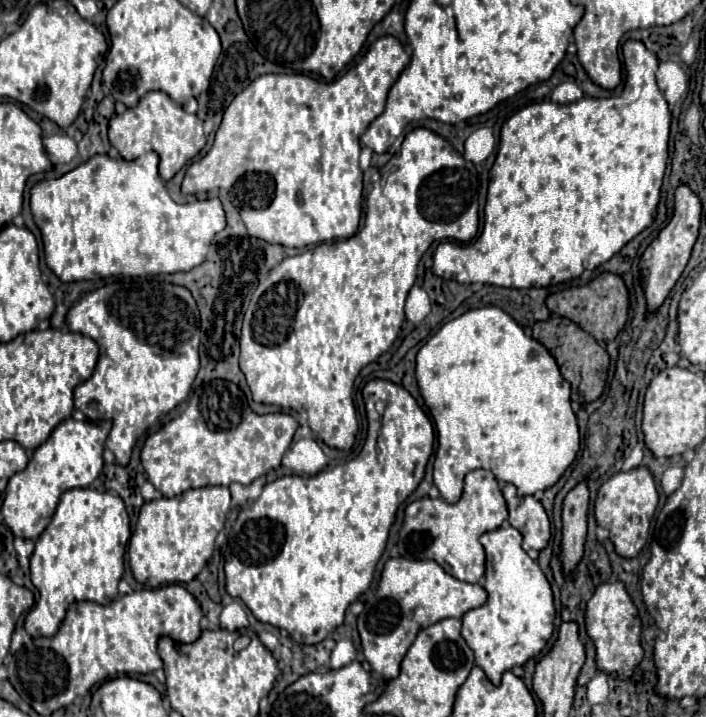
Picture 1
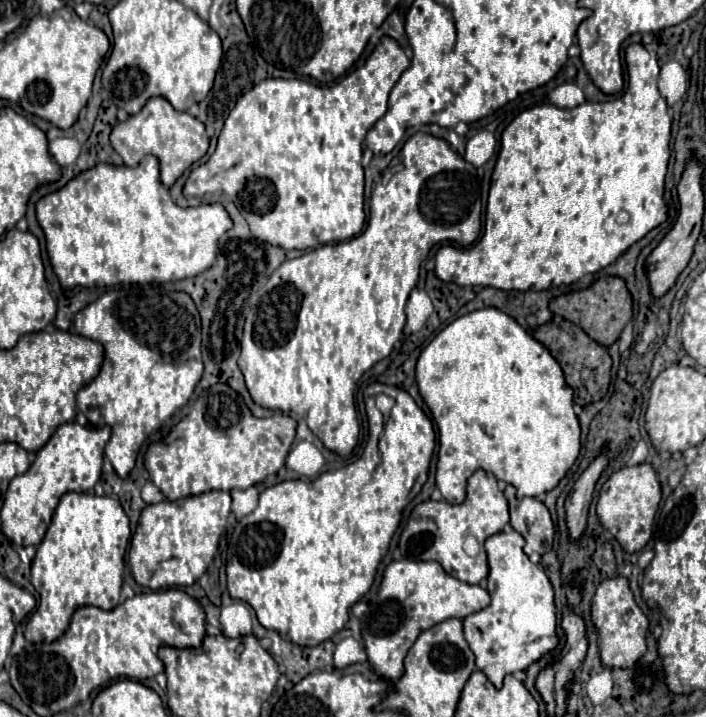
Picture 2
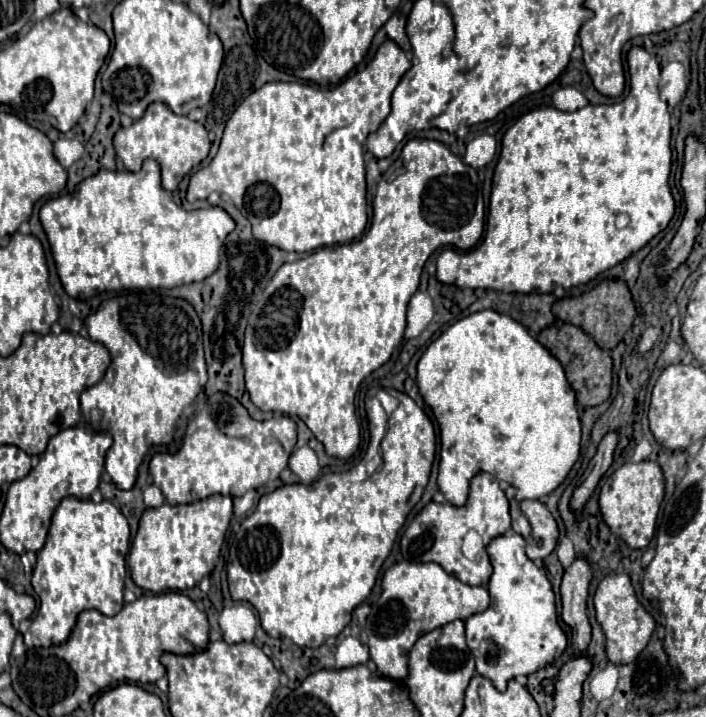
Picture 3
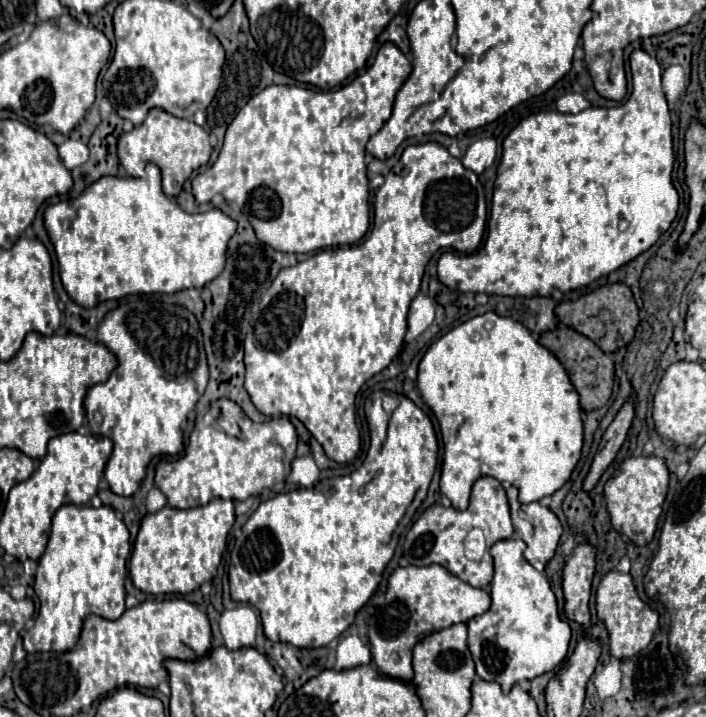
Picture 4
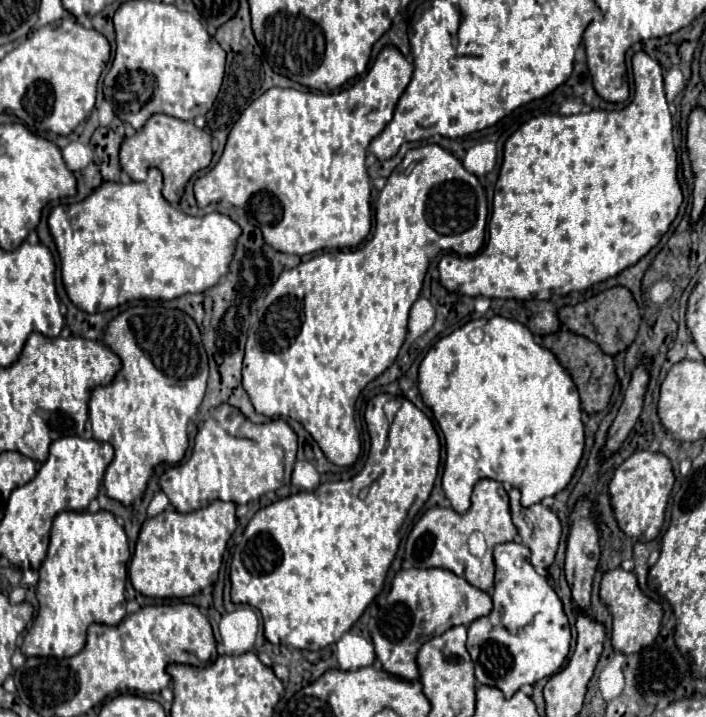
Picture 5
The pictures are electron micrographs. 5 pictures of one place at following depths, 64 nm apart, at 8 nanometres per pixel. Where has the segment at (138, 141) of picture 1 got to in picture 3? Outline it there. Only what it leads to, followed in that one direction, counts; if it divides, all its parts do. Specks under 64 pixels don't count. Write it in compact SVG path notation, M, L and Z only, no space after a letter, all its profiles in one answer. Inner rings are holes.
M152 102L144 116L132 122L128 128L120 128L114 136L114 148L116 154L122 158L126 170L138 172L142 166L142 160L154 158L162 168L162 186L172 192L178 188L180 180L198 166L210 152L210 140L208 132L200 122L190 120L188 116L174 114L166 104Z

